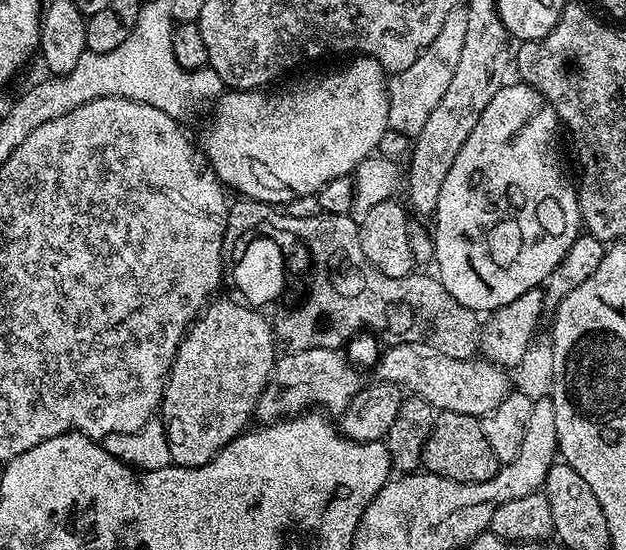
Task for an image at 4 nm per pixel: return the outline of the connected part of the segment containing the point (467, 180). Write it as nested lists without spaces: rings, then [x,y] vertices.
[[[507,82],[498,91],[496,98],[488,102],[484,114],[480,114],[480,122],[476,122],[472,134],[468,134],[468,142],[460,146],[460,154],[456,154],[456,160],[448,170],[448,178],[444,178],[444,186],[440,189],[440,202],[436,202],[436,210],[432,217],[433,263],[438,264],[436,275],[441,280],[444,290],[448,290],[448,294],[452,294],[452,298],[456,298],[460,306],[468,306],[473,312],[479,314],[489,314],[495,312],[500,306],[508,306],[508,302],[516,302],[520,294],[545,284],[549,274],[555,270],[569,247],[580,235],[582,216],[578,212],[578,190],[562,169],[562,160],[558,157],[558,132],[560,133],[560,121],[556,110],[532,85]]]

